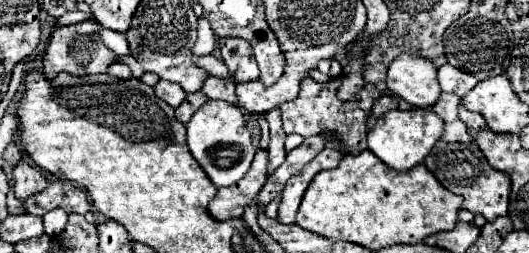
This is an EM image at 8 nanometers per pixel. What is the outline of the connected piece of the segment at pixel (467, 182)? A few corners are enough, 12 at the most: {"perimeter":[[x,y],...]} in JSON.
{"perimeter":[[439,140],[425,166],[463,208],[507,216],[511,180],[475,146]]}

